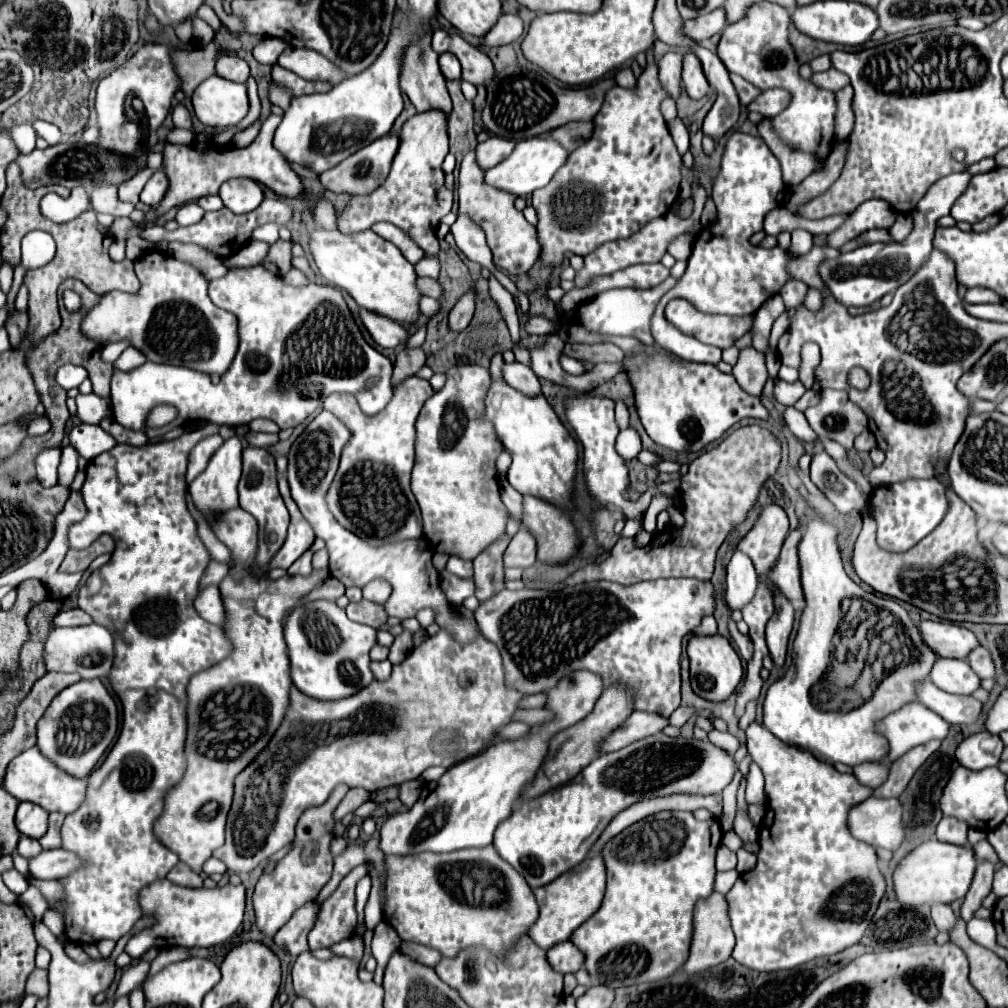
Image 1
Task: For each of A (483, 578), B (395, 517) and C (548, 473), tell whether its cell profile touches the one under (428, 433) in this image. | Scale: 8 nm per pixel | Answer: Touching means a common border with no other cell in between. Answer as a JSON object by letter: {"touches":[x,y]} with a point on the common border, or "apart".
{"A":{"touches":[487,545]},"B":{"touches":[413,466]},"C":{"touches":[489,422]}}

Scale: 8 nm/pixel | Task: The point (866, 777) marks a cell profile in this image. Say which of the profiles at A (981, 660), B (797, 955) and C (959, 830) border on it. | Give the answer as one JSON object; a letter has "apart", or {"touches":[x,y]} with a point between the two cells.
{"A":"apart","B":{"touches":[861,783]},"C":"apart"}

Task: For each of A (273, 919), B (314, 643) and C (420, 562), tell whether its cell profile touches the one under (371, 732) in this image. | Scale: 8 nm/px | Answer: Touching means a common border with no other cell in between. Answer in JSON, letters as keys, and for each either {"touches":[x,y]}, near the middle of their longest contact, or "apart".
{"A":{"touches":[317,806]},"B":{"touches":[329,700]},"C":{"touches":[455,636]}}

